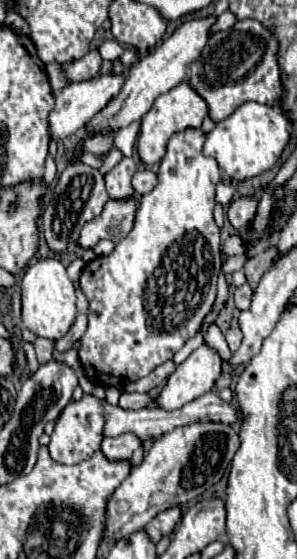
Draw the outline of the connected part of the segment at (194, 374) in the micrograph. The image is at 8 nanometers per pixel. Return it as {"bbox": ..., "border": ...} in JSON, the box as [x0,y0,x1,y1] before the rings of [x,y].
{"bbox":[158,344,222,410],"border":[[[202,344],[168,376],[158,406],[164,410],[176,410],[194,398],[200,398],[212,390],[218,374],[222,374],[220,354],[212,346]]]}

